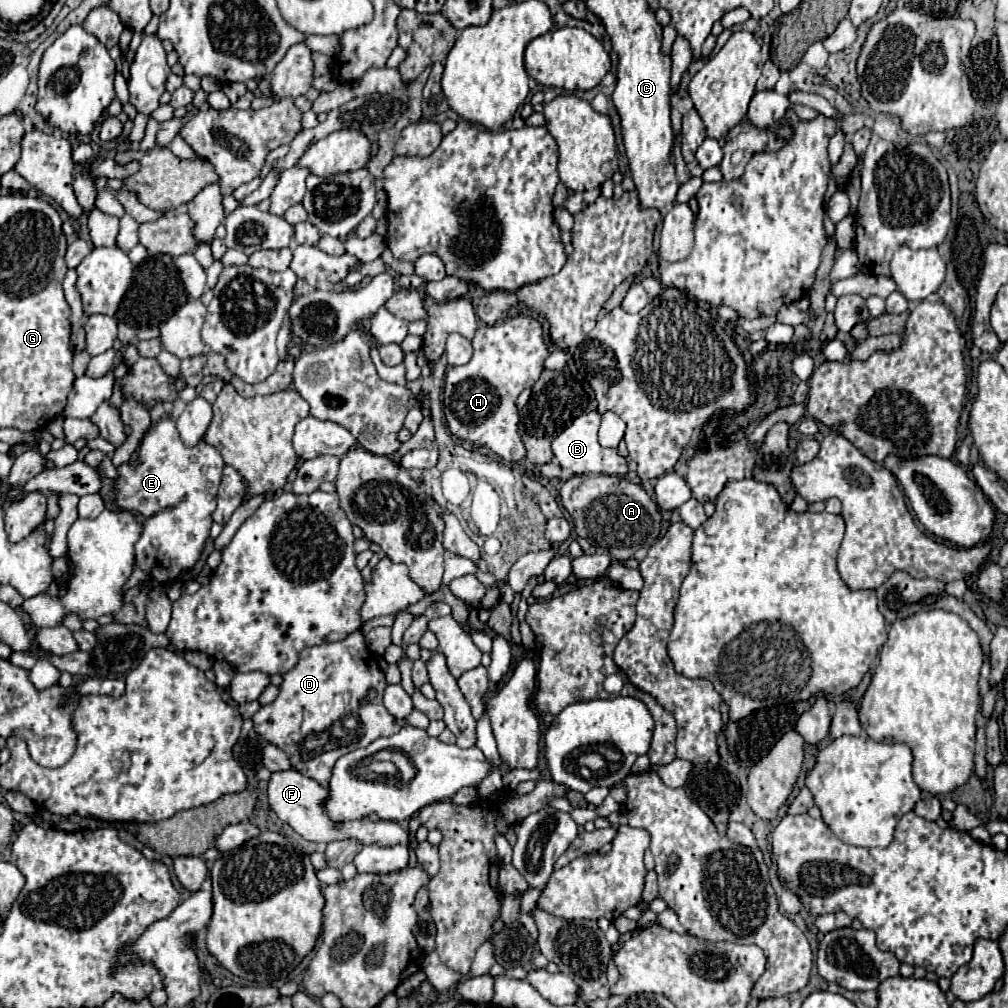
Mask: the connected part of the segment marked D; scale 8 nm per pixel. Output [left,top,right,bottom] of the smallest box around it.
[254,630,400,788]

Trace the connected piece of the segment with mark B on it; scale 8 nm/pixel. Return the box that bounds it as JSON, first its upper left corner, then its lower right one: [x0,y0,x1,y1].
[552,412,628,476]

